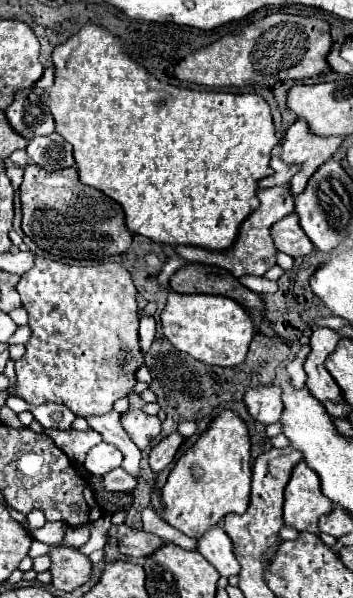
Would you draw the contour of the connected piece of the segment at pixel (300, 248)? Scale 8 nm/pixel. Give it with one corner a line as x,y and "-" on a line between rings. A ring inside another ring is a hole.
298,213
286,215
282,221
276,221
272,225
272,239
278,251
290,255
290,257
302,257
312,253
314,245
298,225

